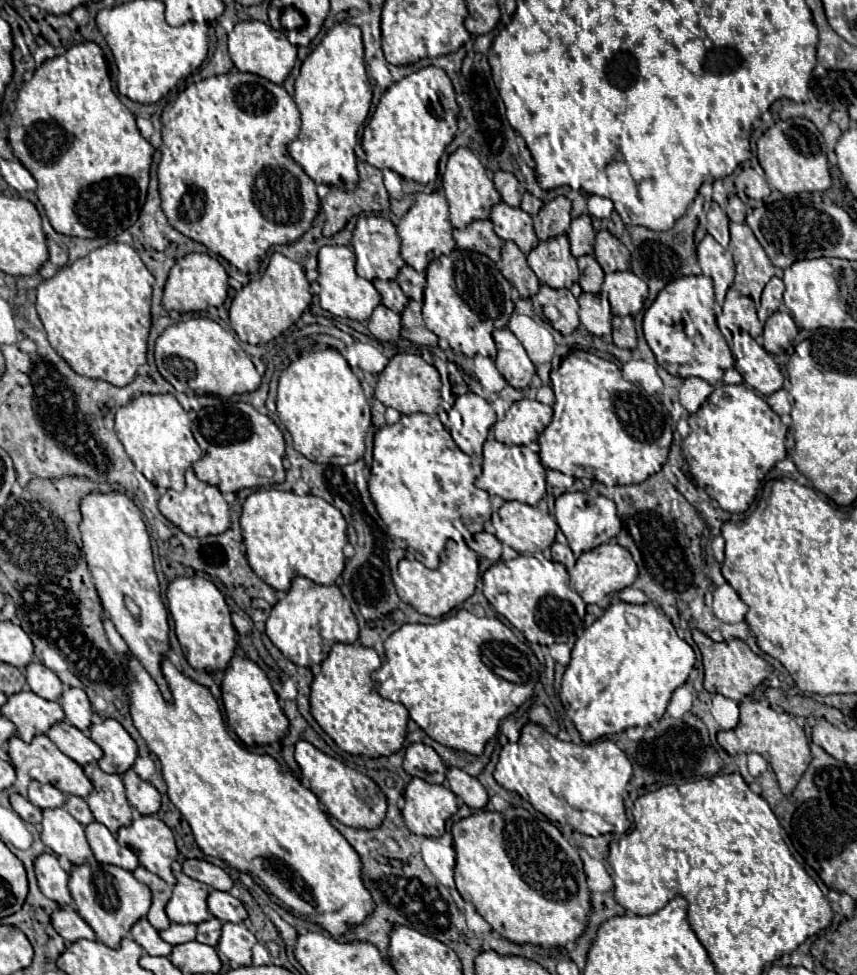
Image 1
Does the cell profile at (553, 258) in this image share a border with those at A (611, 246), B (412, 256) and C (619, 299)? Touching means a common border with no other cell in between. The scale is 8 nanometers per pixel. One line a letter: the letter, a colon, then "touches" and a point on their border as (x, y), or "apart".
A: apart
B: apart
C: apart

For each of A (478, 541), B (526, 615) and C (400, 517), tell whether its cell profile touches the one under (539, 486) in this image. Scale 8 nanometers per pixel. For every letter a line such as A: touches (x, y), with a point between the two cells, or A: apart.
A: apart
B: apart
C: touches (478, 486)

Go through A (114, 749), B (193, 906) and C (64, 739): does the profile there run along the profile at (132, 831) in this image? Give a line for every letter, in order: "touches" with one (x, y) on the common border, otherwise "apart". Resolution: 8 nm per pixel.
A: apart
B: touches (173, 873)
C: apart

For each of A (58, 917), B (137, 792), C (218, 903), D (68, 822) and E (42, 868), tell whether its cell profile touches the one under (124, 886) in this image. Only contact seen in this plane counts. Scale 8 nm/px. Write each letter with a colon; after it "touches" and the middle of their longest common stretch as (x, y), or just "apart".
A: touches (85, 921)
B: apart
C: apart
D: touches (82, 862)
E: touches (68, 888)

